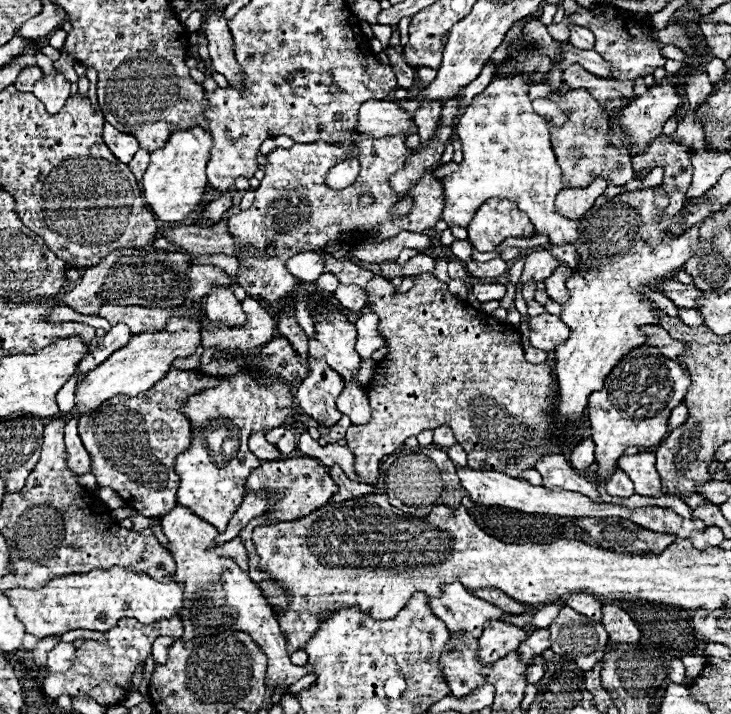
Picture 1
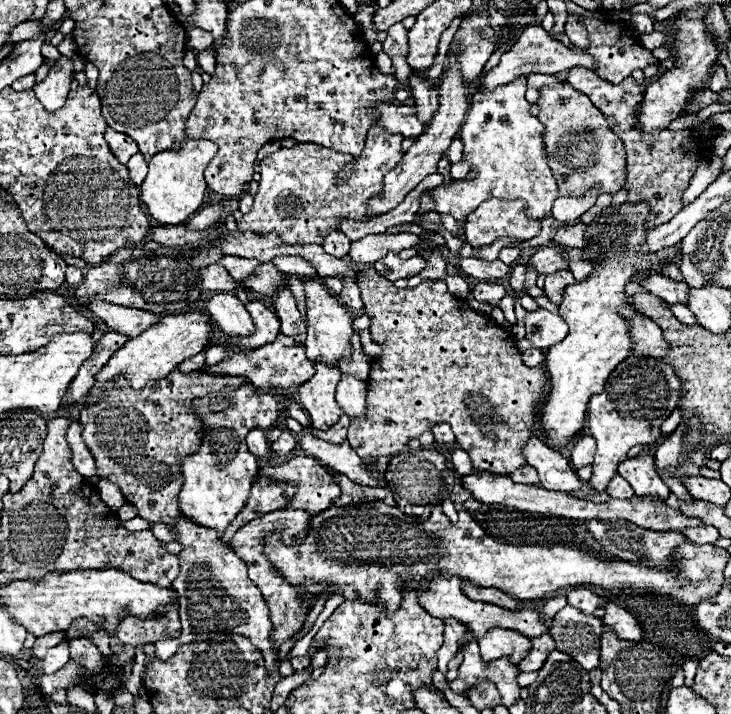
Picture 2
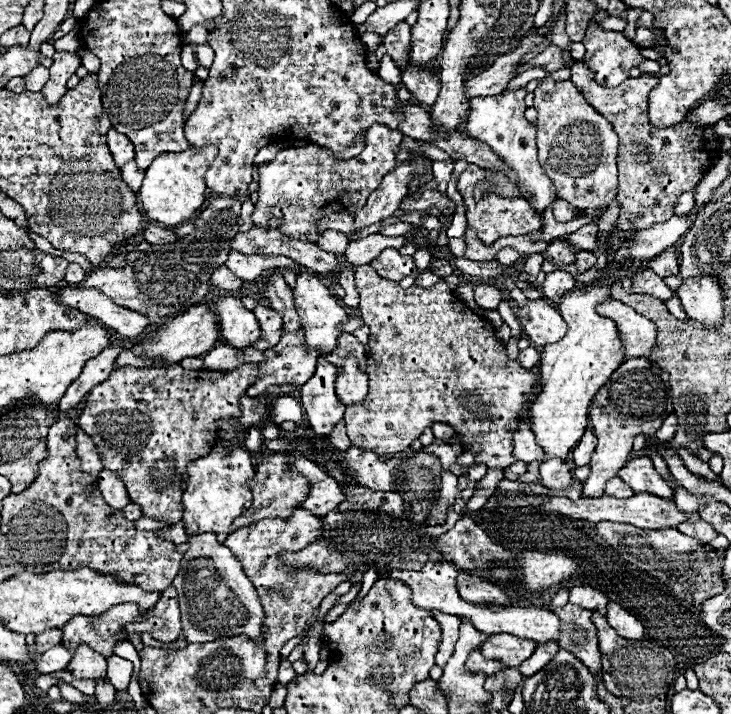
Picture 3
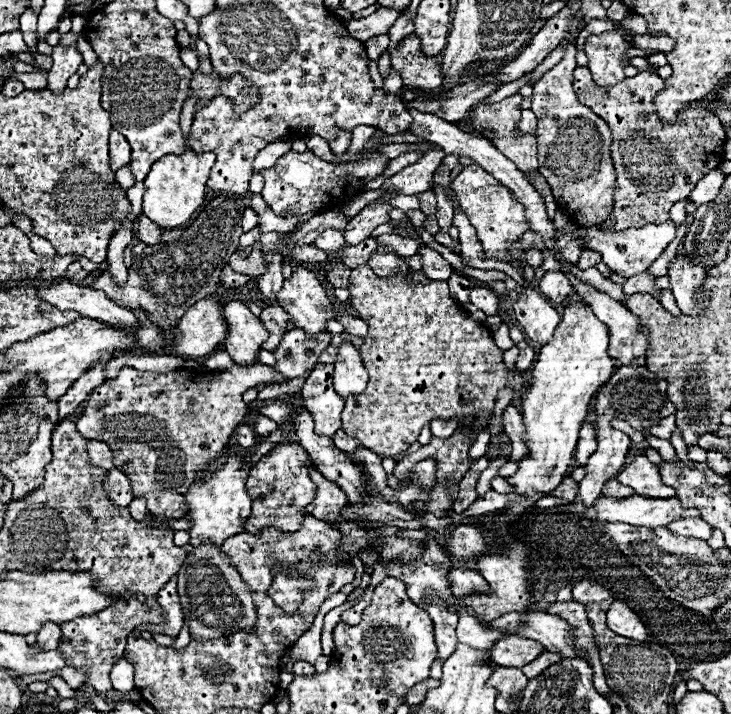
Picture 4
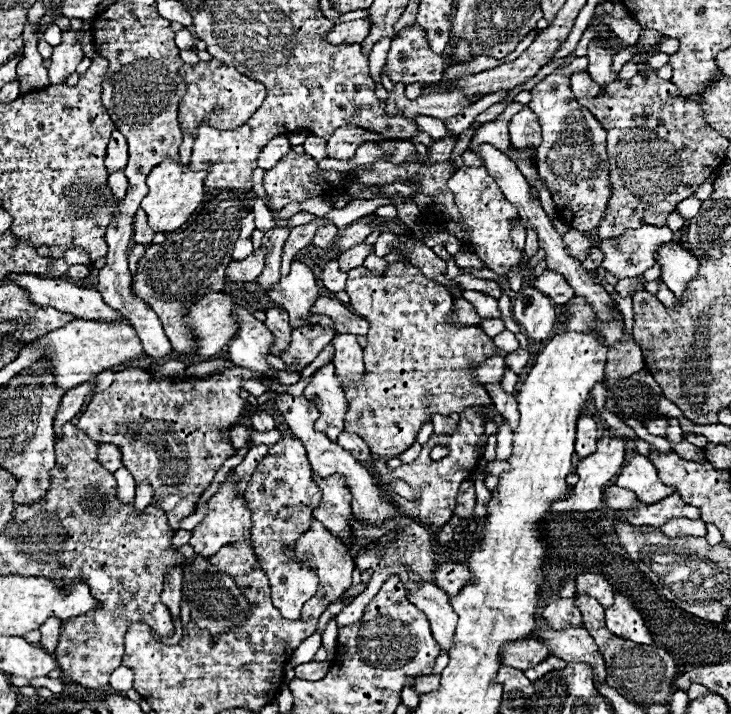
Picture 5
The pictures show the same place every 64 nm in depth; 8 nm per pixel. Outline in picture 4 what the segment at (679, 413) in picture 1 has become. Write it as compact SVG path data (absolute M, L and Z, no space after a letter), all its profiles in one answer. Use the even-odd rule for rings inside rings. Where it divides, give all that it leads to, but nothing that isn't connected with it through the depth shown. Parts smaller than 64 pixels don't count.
M668 416L668 418L660 420L658 426L652 426L650 434L658 436L658 438L664 438L664 440L670 440L670 434L674 432L674 428L676 428L676 424L674 424L674 416Z

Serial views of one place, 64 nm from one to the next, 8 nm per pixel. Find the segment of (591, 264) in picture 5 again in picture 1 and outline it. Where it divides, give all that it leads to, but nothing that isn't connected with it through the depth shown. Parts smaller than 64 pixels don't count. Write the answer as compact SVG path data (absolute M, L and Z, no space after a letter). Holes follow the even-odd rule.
M548 244L546 248L548 248L560 262L564 262L568 268L572 268L574 272L580 268L580 258L578 258L574 246L570 246L570 244L562 244L562 246L552 246L552 244Z

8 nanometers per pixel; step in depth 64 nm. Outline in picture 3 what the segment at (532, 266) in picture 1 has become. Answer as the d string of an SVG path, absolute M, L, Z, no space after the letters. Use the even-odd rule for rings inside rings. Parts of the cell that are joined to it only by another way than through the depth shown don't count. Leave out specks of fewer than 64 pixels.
M554 240L550 242L546 254L556 260L558 264L574 264L576 260L576 250L572 248L572 244L568 240Z

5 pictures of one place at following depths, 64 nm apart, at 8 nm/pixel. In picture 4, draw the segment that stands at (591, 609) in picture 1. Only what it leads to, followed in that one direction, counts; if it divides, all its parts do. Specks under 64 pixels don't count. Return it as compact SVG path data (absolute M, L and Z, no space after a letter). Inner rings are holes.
M582 578L580 582L574 584L572 588L572 596L574 600L582 602L582 604L588 604L588 602L598 602L600 608L604 608L604 612L608 610L608 606L614 602L612 594L596 580L590 580L590 578Z

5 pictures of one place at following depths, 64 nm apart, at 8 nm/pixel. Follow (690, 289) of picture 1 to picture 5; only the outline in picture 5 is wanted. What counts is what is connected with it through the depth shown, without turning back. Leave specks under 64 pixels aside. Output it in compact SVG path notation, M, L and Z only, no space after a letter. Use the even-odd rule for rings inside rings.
M622 278L622 280L618 280L618 284L614 286L614 292L616 292L620 298L626 298L626 296L630 296L636 288L638 288L638 290L644 290L644 284L640 284L638 280L640 280L640 278Z

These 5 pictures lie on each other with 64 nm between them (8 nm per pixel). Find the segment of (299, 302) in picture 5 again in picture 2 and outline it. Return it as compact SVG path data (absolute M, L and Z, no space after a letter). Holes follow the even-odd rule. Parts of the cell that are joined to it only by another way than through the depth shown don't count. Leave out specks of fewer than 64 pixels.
M314 278L302 280L304 284L304 296L306 296L306 324L308 324L308 336L306 336L306 356L310 360L324 360L326 364L336 366L336 362L346 356L350 358L350 342L348 338L352 332L352 318L348 316L346 308L324 288L322 282Z

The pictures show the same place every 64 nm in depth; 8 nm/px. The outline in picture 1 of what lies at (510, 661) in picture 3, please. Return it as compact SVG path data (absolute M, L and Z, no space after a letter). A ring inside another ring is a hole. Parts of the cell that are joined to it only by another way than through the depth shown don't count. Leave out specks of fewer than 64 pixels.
M490 620L484 628L484 634L478 638L478 662L492 664L510 652L518 652L526 638L528 634L524 630L512 624Z

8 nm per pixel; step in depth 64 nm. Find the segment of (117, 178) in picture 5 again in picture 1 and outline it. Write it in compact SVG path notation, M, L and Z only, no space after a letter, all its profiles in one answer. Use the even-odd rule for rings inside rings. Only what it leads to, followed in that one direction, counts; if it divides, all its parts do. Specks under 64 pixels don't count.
M142 148L134 154L134 158L132 158L132 162L128 164L130 166L130 170L132 170L132 174L136 176L136 180L140 182L142 180L142 176L144 176L144 172L146 172L146 168L148 168L148 152L144 152Z

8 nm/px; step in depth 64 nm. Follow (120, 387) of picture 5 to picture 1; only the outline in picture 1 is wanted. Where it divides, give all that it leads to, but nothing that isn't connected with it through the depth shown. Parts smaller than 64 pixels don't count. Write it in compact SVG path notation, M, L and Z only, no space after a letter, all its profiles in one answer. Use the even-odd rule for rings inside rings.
M172 368L150 390L134 398L126 394L114 396L90 414L82 414L80 438L90 452L90 472L98 478L98 486L114 488L130 508L146 518L162 518L172 512L180 484L174 462L192 444L192 424L180 408L192 394L214 386L218 386L216 376Z

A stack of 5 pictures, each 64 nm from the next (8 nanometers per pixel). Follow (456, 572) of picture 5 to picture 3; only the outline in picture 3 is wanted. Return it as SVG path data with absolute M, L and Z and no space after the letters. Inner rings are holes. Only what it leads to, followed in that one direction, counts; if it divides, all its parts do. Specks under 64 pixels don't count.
M460 572L456 578L456 590L464 600L470 600L474 604L482 604L482 602L498 602L502 606L510 604L510 598L498 586L476 574Z

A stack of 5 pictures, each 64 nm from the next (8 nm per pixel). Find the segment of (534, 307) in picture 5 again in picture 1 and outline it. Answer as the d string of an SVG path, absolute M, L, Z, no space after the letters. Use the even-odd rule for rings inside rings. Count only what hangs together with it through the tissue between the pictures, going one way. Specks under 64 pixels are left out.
M548 312L540 314L540 316L530 316L530 344L534 348L540 348L544 352L554 350L558 344L564 344L564 340L568 340L570 328L558 318L552 316Z

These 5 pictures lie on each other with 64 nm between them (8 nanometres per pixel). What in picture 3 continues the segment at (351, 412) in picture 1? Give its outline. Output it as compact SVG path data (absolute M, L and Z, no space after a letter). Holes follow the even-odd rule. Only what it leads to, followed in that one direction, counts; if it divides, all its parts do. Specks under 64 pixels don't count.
M348 352L344 358L344 366L338 368L336 394L348 406L362 402L366 392L368 392L368 374L360 370L356 356Z

